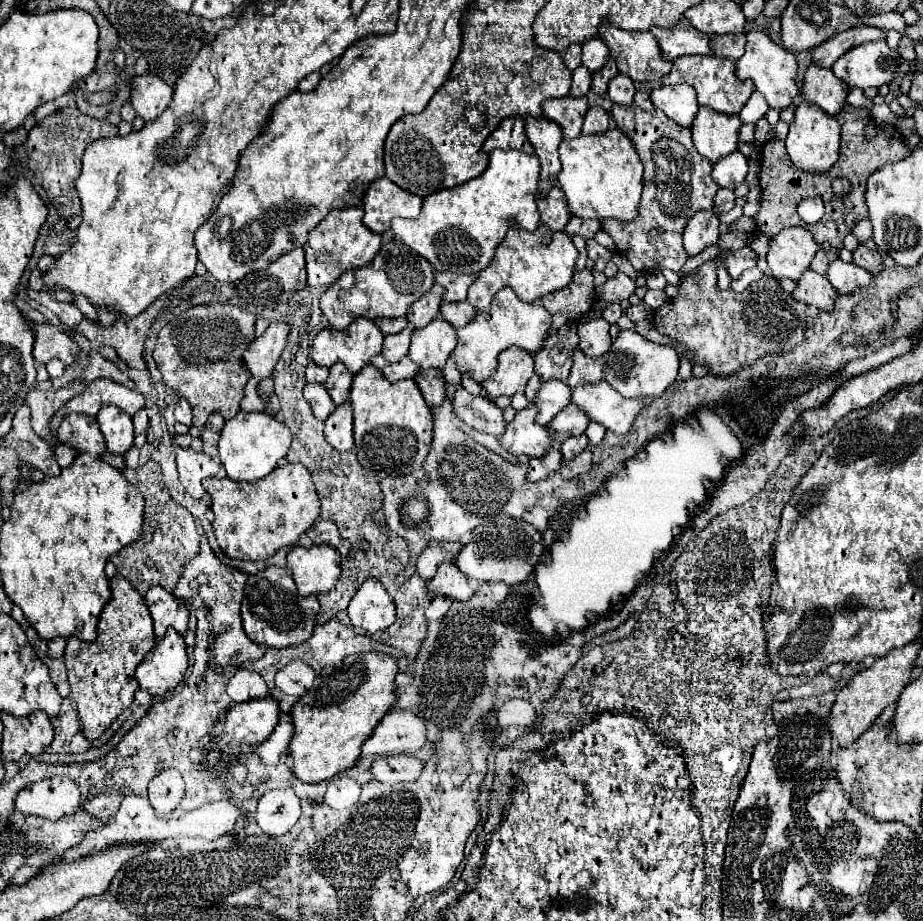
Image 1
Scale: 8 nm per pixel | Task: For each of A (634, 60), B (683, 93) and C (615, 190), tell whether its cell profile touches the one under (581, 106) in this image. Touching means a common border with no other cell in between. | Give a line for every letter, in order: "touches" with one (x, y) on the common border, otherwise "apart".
A: apart
B: apart
C: touches (572, 138)

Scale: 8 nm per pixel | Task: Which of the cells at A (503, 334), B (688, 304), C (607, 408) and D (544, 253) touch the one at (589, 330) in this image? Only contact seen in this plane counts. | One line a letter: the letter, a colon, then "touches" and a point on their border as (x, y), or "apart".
A: apart
B: apart
C: apart
D: apart

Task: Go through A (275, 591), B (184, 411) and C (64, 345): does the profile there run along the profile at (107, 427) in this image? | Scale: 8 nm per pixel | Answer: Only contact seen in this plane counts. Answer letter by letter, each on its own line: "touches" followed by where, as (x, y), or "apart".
A: apart
B: apart
C: apart

